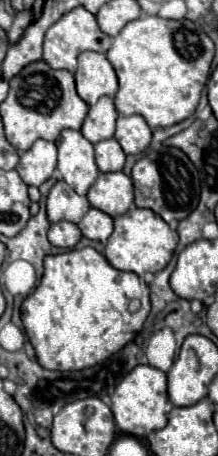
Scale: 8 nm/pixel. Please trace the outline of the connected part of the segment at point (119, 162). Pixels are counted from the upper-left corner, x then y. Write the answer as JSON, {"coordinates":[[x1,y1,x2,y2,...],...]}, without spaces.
{"coordinates":[[115,139,99,141,95,143,95,161,99,171,103,173,121,171,125,165,125,153,121,151,121,145]]}

